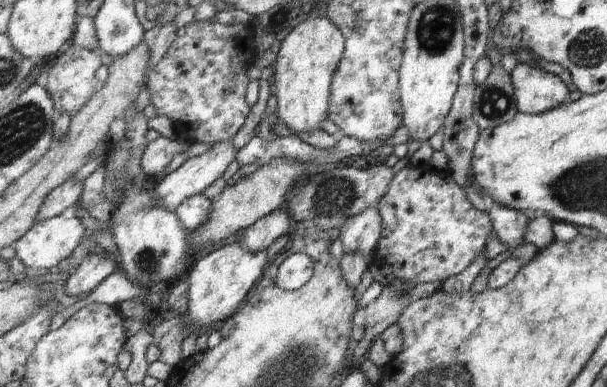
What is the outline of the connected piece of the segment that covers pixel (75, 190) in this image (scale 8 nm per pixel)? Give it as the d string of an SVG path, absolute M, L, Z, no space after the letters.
M70 179L66 183L63 183L50 193L49 196L46 196L37 223L72 211L74 205L76 205L84 192L84 183L82 180Z

